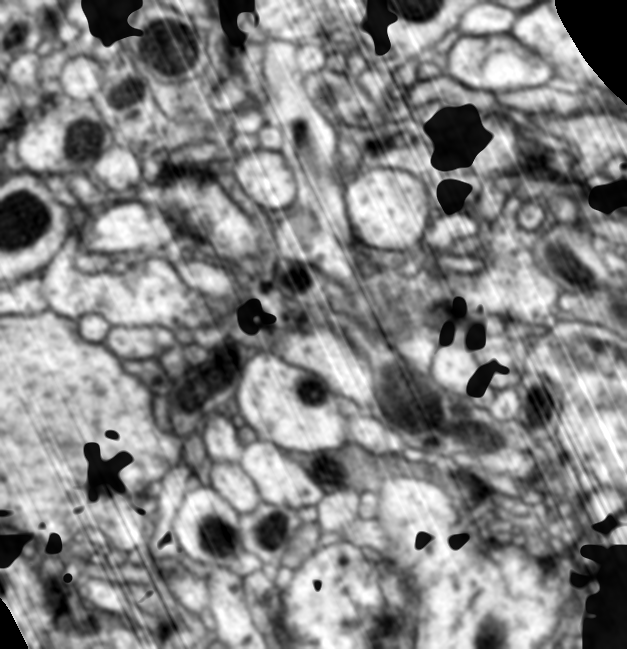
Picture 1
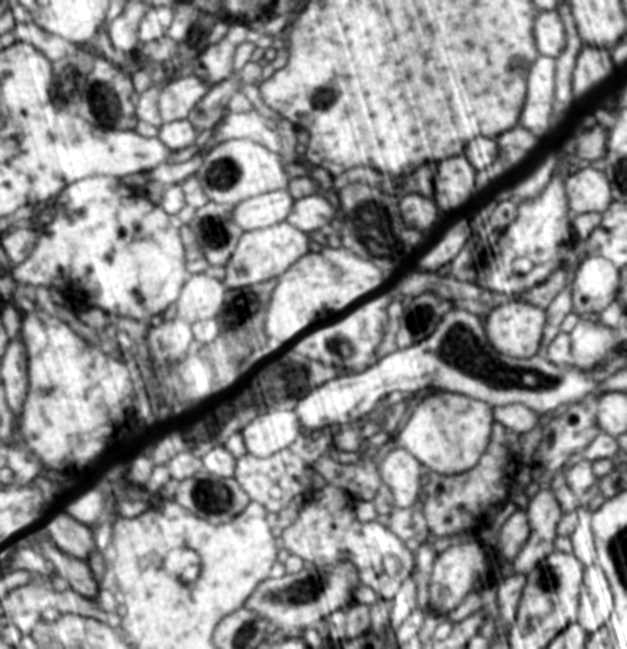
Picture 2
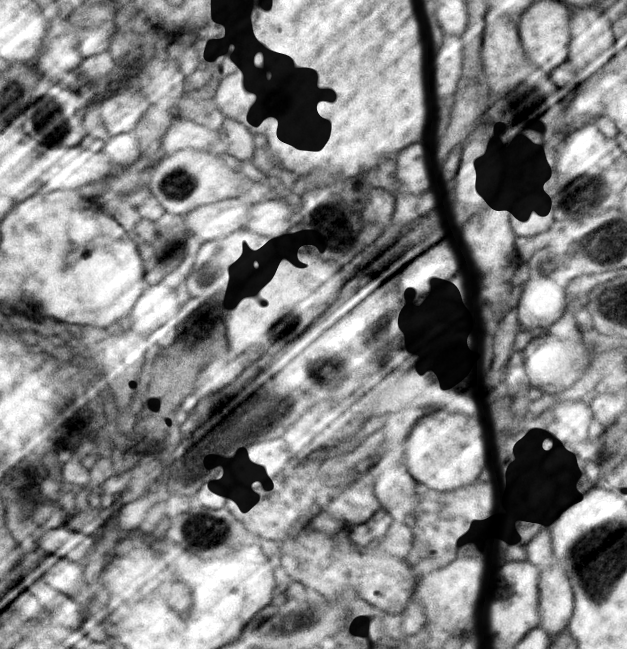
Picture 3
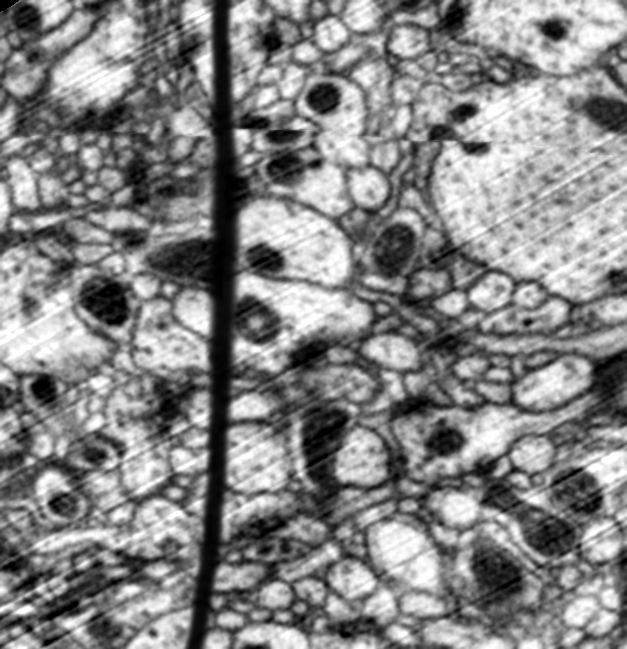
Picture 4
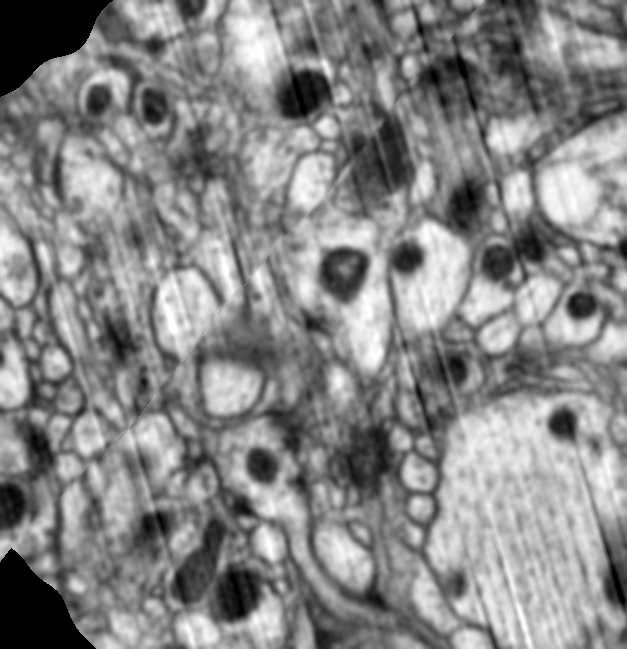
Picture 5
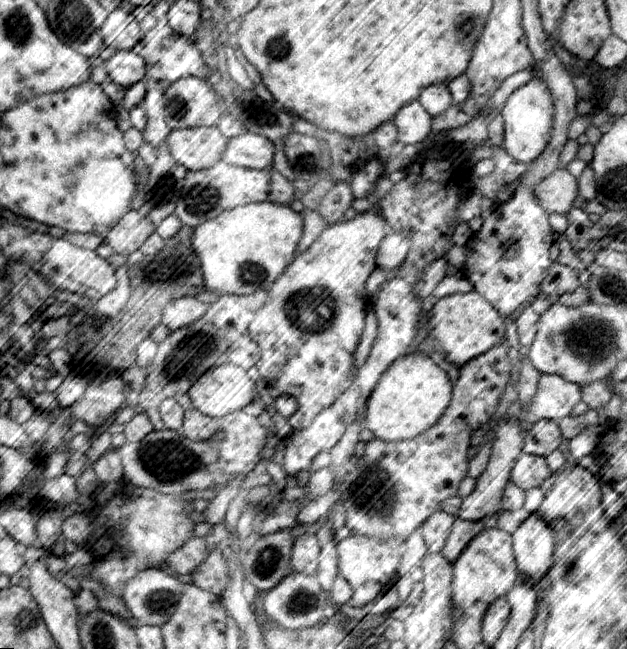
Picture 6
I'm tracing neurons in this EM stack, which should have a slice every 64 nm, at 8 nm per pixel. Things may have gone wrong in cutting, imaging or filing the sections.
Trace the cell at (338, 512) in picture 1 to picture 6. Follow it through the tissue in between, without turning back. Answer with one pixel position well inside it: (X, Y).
(133, 232)

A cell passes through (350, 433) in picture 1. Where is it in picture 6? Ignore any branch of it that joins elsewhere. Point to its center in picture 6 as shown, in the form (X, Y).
(180, 315)

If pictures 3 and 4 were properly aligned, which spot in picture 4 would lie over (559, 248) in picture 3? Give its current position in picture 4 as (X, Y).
(518, 496)

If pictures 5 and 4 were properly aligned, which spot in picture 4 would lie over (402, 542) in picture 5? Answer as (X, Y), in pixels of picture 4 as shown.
(558, 322)

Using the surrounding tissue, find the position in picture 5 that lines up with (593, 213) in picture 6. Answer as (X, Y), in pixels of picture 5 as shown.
(230, 553)

